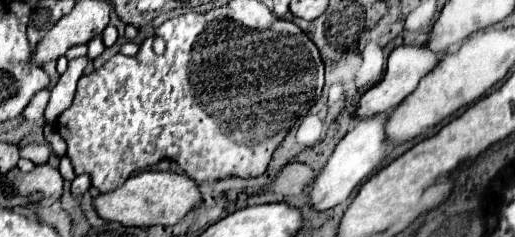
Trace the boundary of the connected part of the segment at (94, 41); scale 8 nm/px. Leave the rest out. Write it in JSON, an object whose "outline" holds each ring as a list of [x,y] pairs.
{"outline":[[[97,34],[95,38],[91,38],[91,40],[89,40],[89,44],[87,44],[87,46],[89,46],[89,52],[87,52],[87,56],[89,56],[91,60],[95,60],[95,58],[97,58],[97,56],[99,56],[99,54],[105,50],[103,36],[101,36],[101,34]]]}

